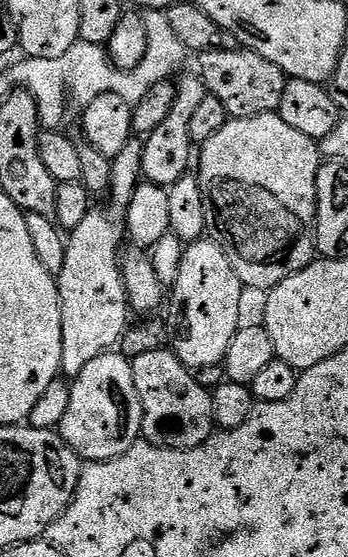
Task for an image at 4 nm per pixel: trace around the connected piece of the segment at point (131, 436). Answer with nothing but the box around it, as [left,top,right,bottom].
[60,352,142,463]

